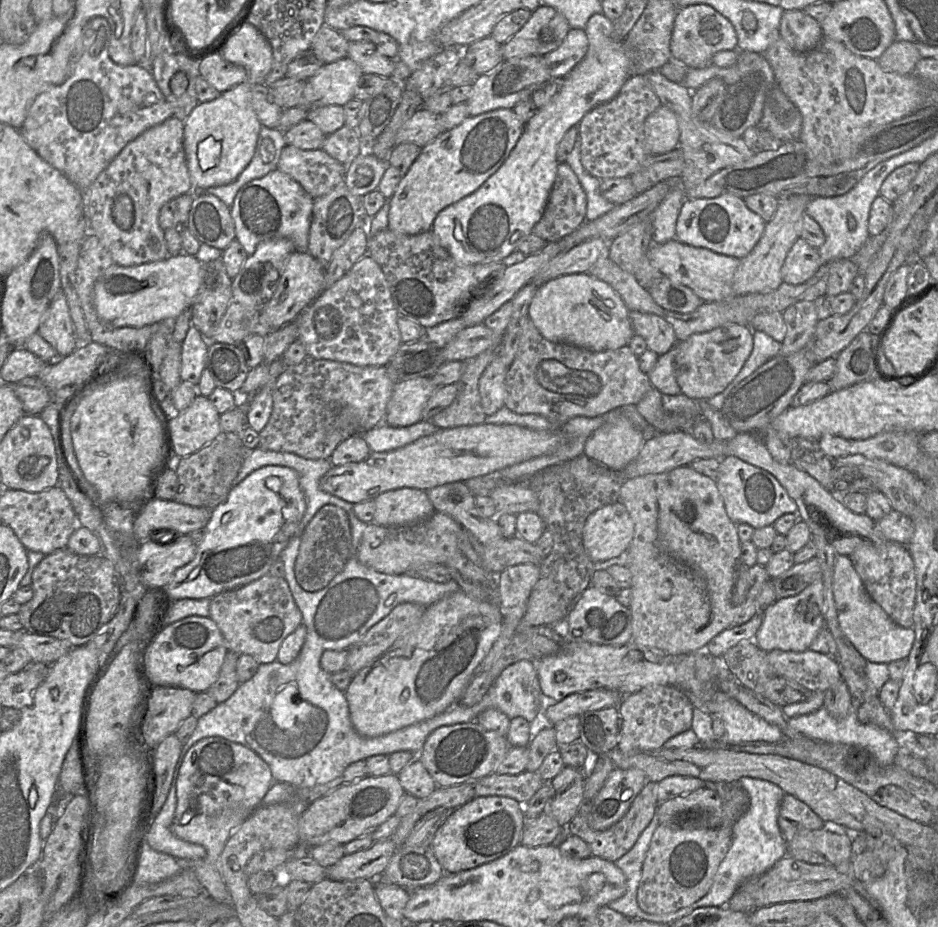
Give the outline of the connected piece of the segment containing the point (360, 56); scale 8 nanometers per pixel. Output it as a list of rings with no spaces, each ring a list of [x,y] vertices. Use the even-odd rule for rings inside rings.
[[[349,42],[347,57],[359,66],[363,74],[390,77],[395,68],[395,59],[380,54],[372,42]]]

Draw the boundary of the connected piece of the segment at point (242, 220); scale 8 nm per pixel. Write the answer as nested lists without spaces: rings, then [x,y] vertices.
[[[276,169],[242,186],[234,199],[231,215],[236,239],[248,255],[254,254],[262,241],[290,239],[296,251],[308,251],[314,199],[292,177]]]

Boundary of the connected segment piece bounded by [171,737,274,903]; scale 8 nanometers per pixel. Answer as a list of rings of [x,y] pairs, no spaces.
[[[208,737],[198,741],[184,757],[176,782],[177,805],[171,831],[177,838],[205,848],[205,858],[196,862],[193,871],[204,892],[217,902],[230,903],[230,894],[218,871],[219,856],[232,833],[262,804],[273,782],[270,767],[260,756],[222,737]]]

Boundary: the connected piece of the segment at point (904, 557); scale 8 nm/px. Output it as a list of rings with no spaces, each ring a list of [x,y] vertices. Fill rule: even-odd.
[[[892,541],[858,546],[848,557],[867,593],[899,626],[912,628],[916,598],[916,576],[912,558],[906,547],[891,549]]]

